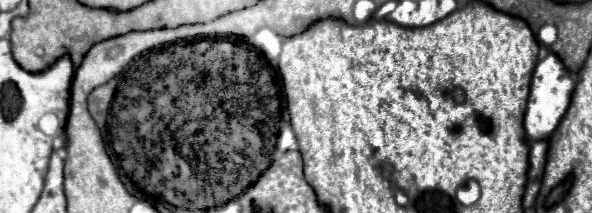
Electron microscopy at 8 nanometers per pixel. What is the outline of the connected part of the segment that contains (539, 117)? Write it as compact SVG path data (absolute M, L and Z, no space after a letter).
M550 53L544 61L540 61L536 65L532 83L530 83L528 109L524 115L524 131L526 131L528 141L542 141L542 139L550 137L550 133L558 127L560 119L564 117L564 113L568 109L572 91L574 91L574 79L570 77L570 73L566 71L566 67L562 65L562 61L556 55Z

